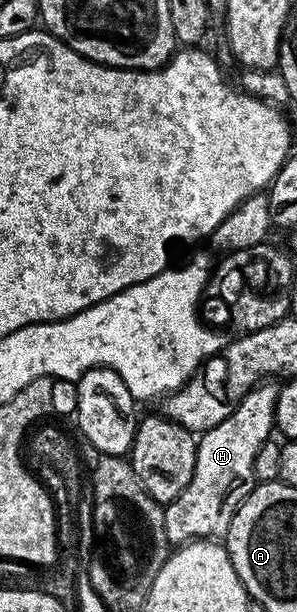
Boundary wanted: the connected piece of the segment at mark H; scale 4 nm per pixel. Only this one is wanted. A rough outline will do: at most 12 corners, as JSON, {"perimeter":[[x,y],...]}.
{"perimeter":[[255,386],[198,438],[164,506],[171,547],[225,539],[276,430],[279,387]]}

